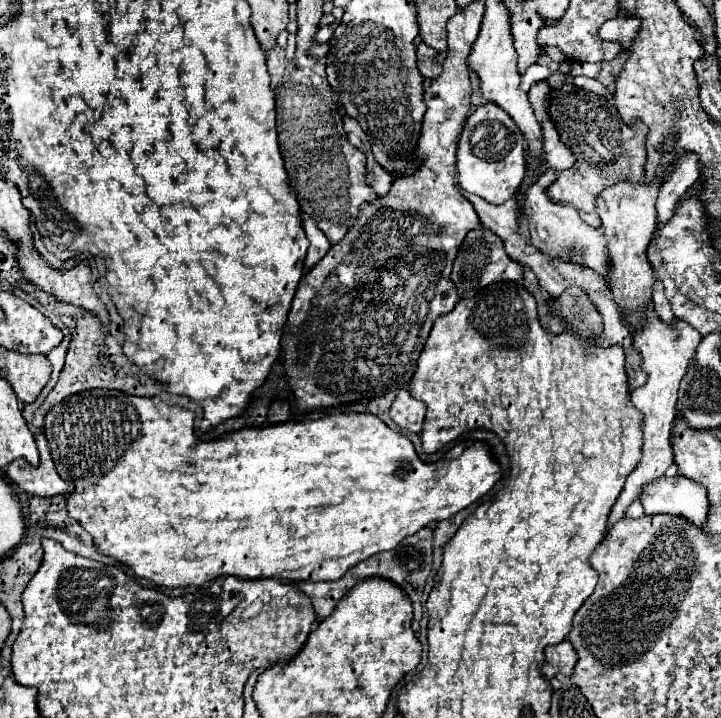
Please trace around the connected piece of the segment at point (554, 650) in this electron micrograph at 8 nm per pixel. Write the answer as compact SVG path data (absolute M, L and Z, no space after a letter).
M565 639L565 641L557 643L557 645L549 645L549 647L545 647L543 675L547 679L555 677L557 673L563 673L563 675L569 677L573 673L575 661L577 661L577 653L575 653L569 639Z

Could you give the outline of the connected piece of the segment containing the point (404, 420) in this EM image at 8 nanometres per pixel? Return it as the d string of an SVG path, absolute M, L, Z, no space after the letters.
M401 389L391 405L391 419L411 433L419 433L425 419L425 405L411 397L409 391Z

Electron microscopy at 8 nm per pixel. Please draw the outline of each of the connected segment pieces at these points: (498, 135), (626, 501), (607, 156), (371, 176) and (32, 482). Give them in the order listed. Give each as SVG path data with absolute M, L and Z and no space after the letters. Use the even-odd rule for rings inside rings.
M493 103L477 107L465 121L457 149L459 187L475 193L489 203L505 203L515 195L525 177L525 145L523 135L513 119Z
M653 303L647 305L645 311L645 325L643 329L633 337L633 345L635 349L641 353L643 357L643 371L647 371L649 379L643 387L637 387L631 393L631 403L633 407L643 415L643 457L637 463L635 471L627 477L623 491L619 493L609 519L607 519L607 529L605 529L605 537L611 531L611 527L625 517L629 505L639 499L639 495L643 493L643 487L647 483L651 483L653 479L659 479L661 475L665 475L667 467L675 463L673 457L673 447L671 447L671 429L675 427L675 401L677 397L671 397L677 393L683 371L687 369L691 357L695 357L697 346L702 339L701 334L684 321L677 321L677 325L673 329L667 329L667 325L661 325L659 317L655 317L653 311Z
M557 85L551 91L549 97L549 117L561 137L561 143L565 143L571 153L575 153L577 167L565 169L557 175L557 179L547 187L547 197L553 203L561 203L561 205L571 205L573 209L577 209L579 217L591 225L591 227L599 227L599 215L595 213L595 197L615 185L615 181L619 179L629 179L629 181L641 181L643 179L643 165L647 159L647 151L645 151L645 135L647 135L647 127L643 125L643 121L633 121L633 123L621 123L615 109L607 105L609 99L605 99L599 93L593 91L585 91L585 89L577 89L573 87L573 91L567 91L565 85ZM583 149L591 151L591 157L585 159ZM591 159L599 159L601 163L595 165Z
M365 153L367 157L367 183L377 191L377 195L385 195L391 187L393 175L387 173L375 159L371 153Z
M43 431L35 435L35 443L37 443L37 449L41 453L39 467L33 467L27 461L17 459L17 461L9 463L9 467L7 467L9 481L19 485L25 493L39 495L39 497L71 493L73 485L63 481L55 471L55 465L53 465L53 459L49 455L49 447L47 447L47 439L45 439Z

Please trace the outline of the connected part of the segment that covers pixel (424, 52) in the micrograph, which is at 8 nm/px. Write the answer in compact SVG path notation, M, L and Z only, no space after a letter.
M423 41L417 45L417 67L423 75L427 75L429 79L439 75L439 65L443 61L443 55L437 53L435 49L427 47Z

